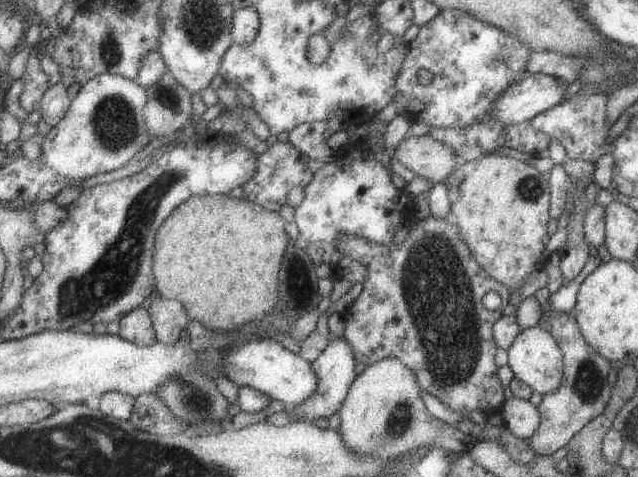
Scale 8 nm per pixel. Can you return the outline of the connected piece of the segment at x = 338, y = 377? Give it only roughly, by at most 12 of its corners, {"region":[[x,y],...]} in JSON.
{"region":[[347,338],[332,340],[313,363],[320,390],[293,409],[298,420],[342,411],[357,374]]}

